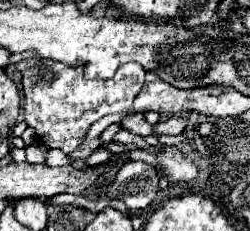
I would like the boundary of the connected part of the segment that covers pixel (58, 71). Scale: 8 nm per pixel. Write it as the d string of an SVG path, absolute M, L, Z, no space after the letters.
M40 58L38 62L52 64L34 64L24 70L24 120L36 130L36 136L44 146L58 148L66 154L72 154L80 146L88 128L102 116L130 112L146 76L146 70L136 62L124 64L110 80L88 80L82 62L62 64L46 58Z

